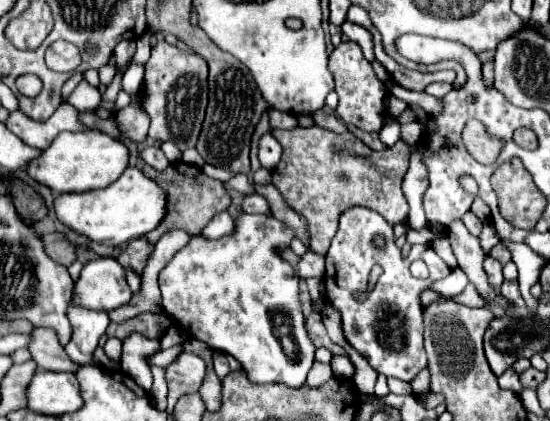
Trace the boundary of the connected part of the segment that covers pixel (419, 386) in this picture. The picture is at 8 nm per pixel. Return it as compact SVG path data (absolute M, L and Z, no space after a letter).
M422 370L422 372L418 374L418 378L410 382L410 386L412 386L412 390L414 390L416 396L430 392L430 388L428 388L428 378L430 378L430 370Z

